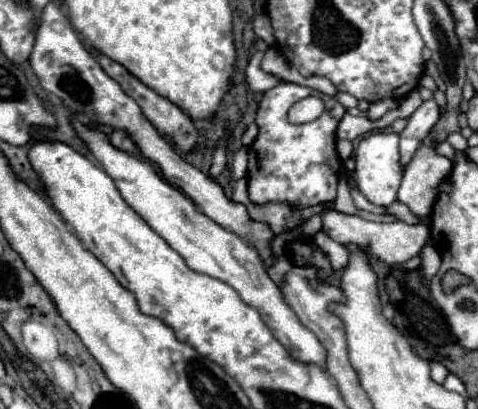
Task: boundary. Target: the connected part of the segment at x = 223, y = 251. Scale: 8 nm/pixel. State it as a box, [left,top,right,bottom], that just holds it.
[75,121,325,367]

